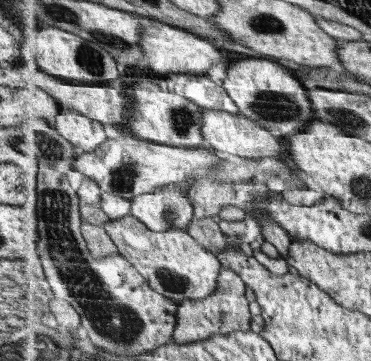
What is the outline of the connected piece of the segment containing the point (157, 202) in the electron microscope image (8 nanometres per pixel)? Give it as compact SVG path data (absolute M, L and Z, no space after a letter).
M191 176L187 182L135 196L131 199L131 215L155 232L168 232L172 228L190 232L190 224L196 219L192 201L187 195L192 183L195 183L195 176Z

